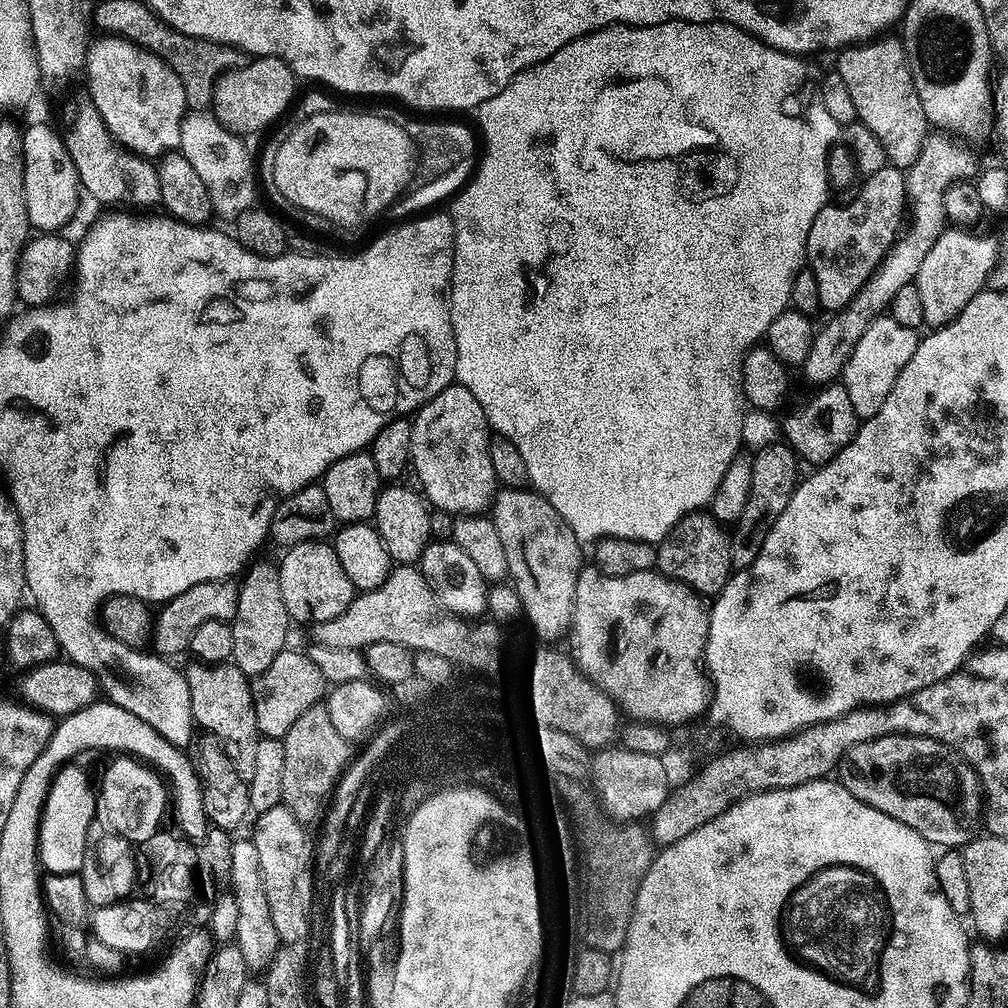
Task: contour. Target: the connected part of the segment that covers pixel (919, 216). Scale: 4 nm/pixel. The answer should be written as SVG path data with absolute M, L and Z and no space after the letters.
M944 130L929 131L918 158L906 172L911 220L913 216L912 225L910 220L906 231L897 239L892 251L885 256L884 263L868 279L862 290L852 299L852 303L843 311L829 315L824 329L820 328L815 333L802 371L816 383L816 386L827 385L843 373L854 346L858 346L858 338L866 334L866 326L870 326L870 322L874 322L891 309L894 294L898 294L902 286L915 281L922 266L922 258L930 254L930 246L934 246L934 242L938 242L938 238L946 230L944 195L948 187L959 180L972 180L981 171L982 163L980 164L979 158L976 157L975 150L952 136L955 135Z

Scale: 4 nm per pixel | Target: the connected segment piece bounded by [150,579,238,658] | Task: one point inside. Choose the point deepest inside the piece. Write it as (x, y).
(216, 601)

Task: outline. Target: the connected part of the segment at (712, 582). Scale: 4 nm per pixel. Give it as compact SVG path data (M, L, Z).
M704 510L694 511L679 520L672 533L657 547L656 554L656 568L663 576L694 589L704 598L715 598L734 572L729 533L725 525Z

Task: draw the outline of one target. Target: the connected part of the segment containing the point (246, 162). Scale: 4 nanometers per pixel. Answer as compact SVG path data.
M204 110L193 111L182 128L179 151L202 178L217 217L238 217L257 203L256 168L247 146L240 140L243 139L237 133L223 128L215 115Z

